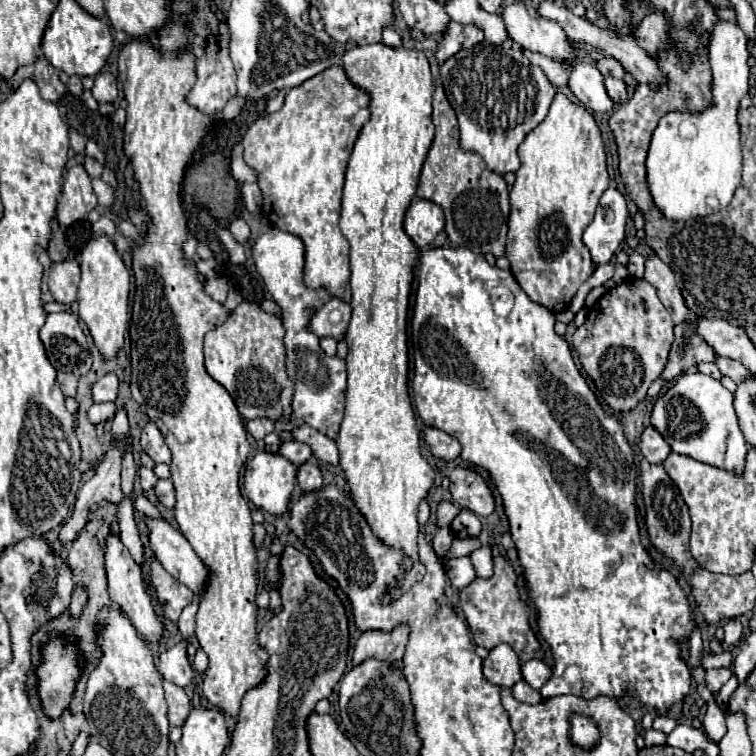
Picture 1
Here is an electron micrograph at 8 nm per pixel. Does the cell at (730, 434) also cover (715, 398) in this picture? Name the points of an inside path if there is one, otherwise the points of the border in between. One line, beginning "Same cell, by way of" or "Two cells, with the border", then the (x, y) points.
Same cell, by way of (734, 435)

